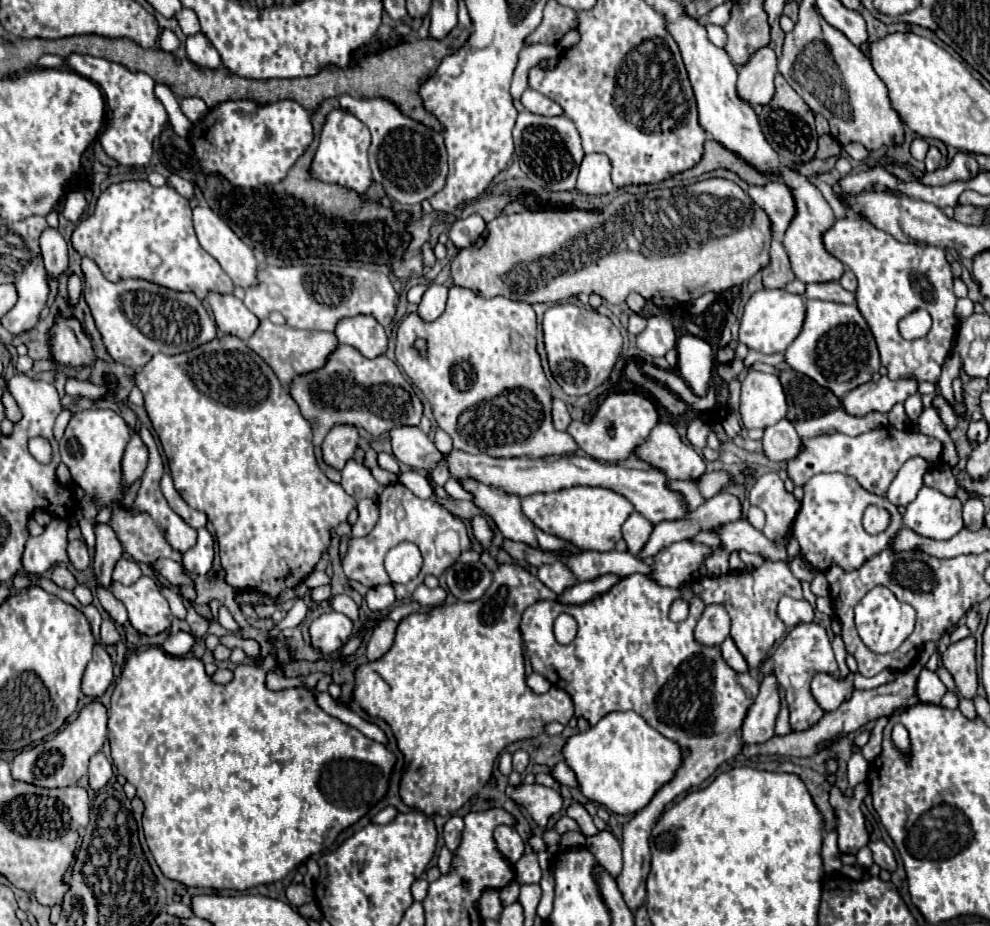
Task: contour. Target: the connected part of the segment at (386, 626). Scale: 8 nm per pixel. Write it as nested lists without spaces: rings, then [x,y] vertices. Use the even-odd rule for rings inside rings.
[[[388,618],[388,620],[380,622],[380,624],[374,628],[374,632],[372,632],[370,640],[368,640],[368,646],[366,646],[366,656],[368,656],[368,660],[378,660],[380,656],[384,656],[384,654],[388,652],[388,648],[390,648],[392,642],[394,642],[396,626],[398,626],[398,624]]]

